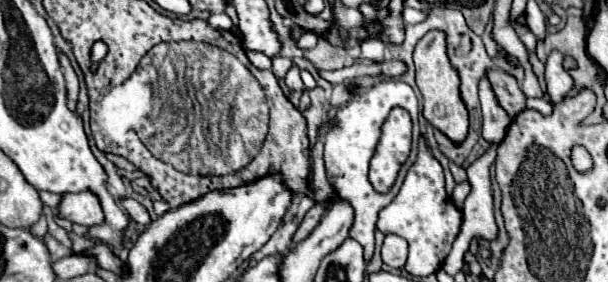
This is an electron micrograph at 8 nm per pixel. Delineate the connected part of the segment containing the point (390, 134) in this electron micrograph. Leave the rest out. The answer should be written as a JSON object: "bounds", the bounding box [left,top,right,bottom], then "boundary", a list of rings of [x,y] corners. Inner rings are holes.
{"bounds":[369,108,411,192],"boundary":[[[395,108],[383,124],[383,134],[377,152],[371,160],[369,180],[377,192],[393,186],[399,166],[407,160],[411,146],[411,118],[403,108]]]}

